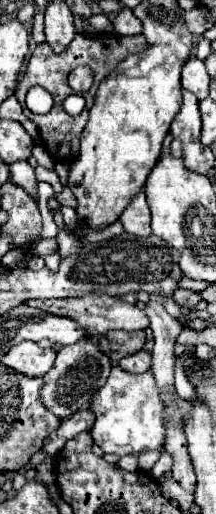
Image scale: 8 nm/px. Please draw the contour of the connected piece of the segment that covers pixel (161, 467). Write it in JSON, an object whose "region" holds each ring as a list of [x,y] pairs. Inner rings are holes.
{"region":[[[164,450],[162,456],[160,456],[160,460],[152,466],[150,474],[152,474],[154,478],[162,478],[162,474],[168,472],[168,470],[172,470],[172,466],[174,466],[174,458],[172,458],[172,454],[168,454],[168,452]]]}

